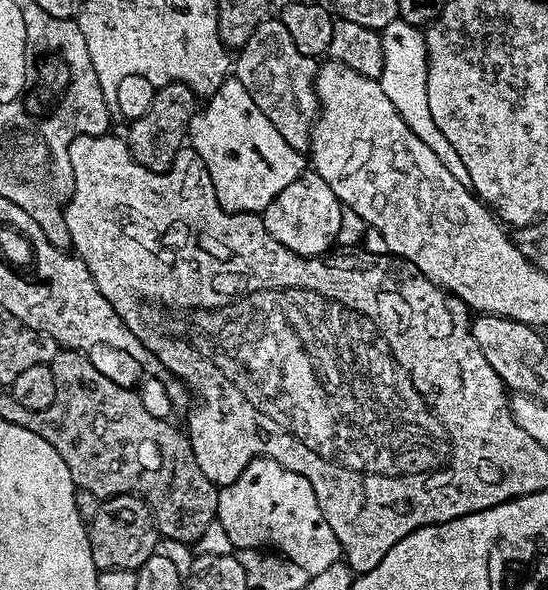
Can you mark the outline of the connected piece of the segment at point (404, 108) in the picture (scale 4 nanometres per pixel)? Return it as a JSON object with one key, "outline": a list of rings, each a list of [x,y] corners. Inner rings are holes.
{"outline":[[[400,20],[387,24],[387,28],[383,28],[379,33],[385,61],[379,81],[383,92],[387,92],[387,100],[391,100],[391,104],[395,104],[395,108],[399,112],[399,116],[403,116],[407,128],[411,128],[411,132],[415,132],[415,136],[419,136],[419,140],[423,140],[423,144],[427,144],[427,148],[431,148],[431,152],[435,152],[435,156],[439,156],[439,160],[443,160],[443,168],[447,168],[447,172],[451,172],[451,176],[455,176],[455,180],[459,180],[459,184],[469,186],[467,167],[463,165],[463,160],[459,160],[459,152],[455,152],[455,148],[451,148],[447,136],[443,136],[443,132],[439,132],[435,120],[431,120],[431,108],[427,108],[429,57],[425,47],[424,33],[418,27]]]}

